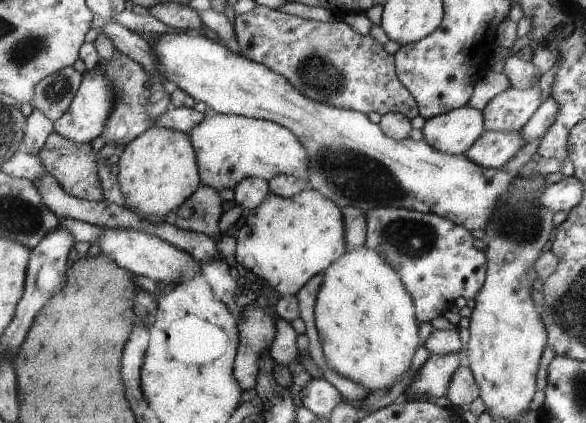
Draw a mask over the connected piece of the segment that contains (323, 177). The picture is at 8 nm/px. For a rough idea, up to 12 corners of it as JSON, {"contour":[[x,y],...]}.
{"contour":[[189,31],[155,66],[208,110],[276,122],[341,208],[485,230],[517,175],[367,114]]}

